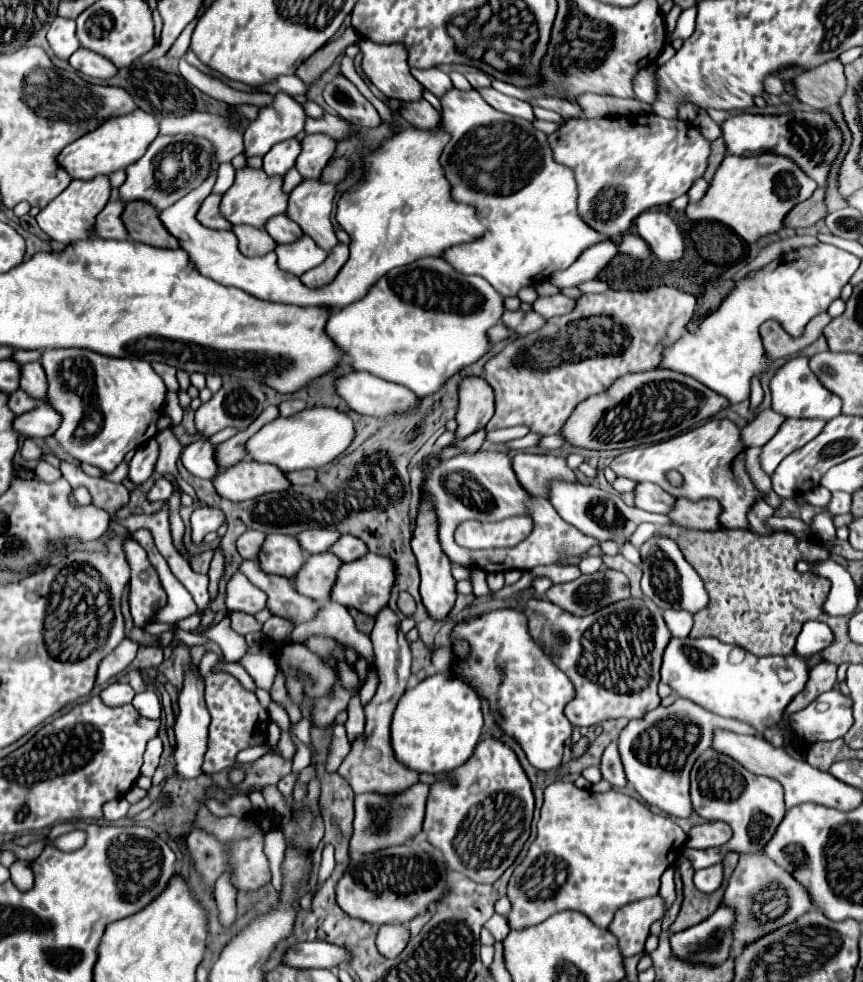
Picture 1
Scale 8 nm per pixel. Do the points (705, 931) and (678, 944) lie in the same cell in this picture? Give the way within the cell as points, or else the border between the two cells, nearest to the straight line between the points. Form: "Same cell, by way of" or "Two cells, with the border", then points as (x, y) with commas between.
Same cell, by way of (691, 933)

